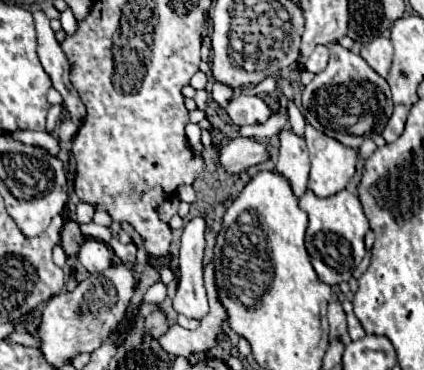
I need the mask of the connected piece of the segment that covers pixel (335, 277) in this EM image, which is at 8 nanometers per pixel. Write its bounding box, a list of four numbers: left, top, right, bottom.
[300,189,370,285]

